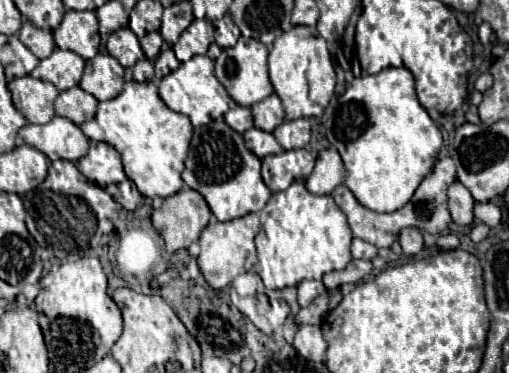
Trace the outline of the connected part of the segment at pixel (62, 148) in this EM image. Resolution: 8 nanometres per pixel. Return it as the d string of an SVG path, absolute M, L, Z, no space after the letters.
M53 117L45 125L33 125L27 123L19 129L19 137L45 153L51 161L55 159L67 159L67 161L79 161L89 147L89 139L83 135L83 131L65 117Z

